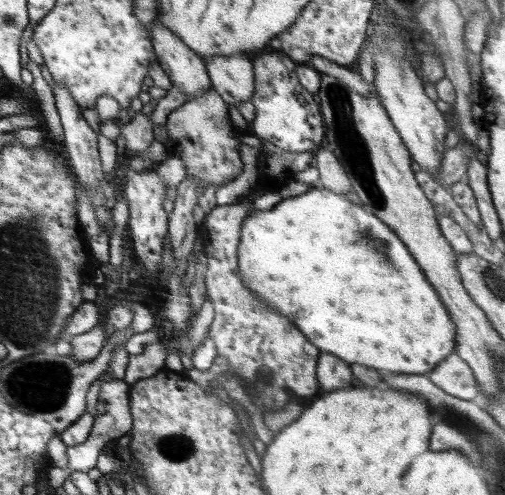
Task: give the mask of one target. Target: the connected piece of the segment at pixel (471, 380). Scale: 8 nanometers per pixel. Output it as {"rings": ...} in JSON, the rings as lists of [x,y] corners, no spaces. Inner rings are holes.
{"rings":[[[447,357],[445,365],[437,365],[433,373],[428,373],[429,379],[445,393],[455,395],[459,399],[473,400],[479,397],[479,383],[474,370],[462,357]]]}

